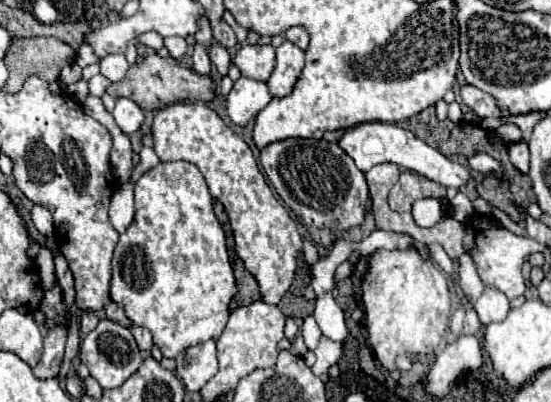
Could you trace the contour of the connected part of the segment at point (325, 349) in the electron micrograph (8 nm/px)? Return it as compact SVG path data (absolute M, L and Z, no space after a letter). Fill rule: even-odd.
M323 337L321 343L319 343L319 347L315 349L317 361L315 361L315 365L313 365L313 373L315 373L315 375L327 373L327 369L339 361L339 357L341 357L341 347L343 347L341 341L331 341L331 339Z

